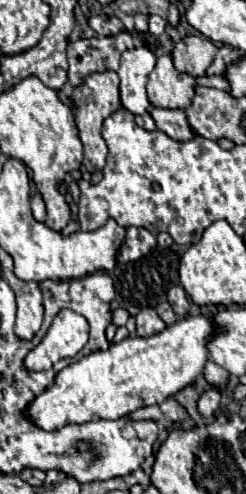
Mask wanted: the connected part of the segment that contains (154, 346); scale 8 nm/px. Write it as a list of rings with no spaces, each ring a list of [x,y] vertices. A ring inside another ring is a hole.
[[[198,315],[180,319],[152,337],[128,337],[112,343],[108,351],[86,355],[64,367],[54,377],[54,383],[28,403],[24,415],[44,431],[58,431],[70,423],[120,419],[144,405],[162,403],[200,377],[208,357],[206,343],[210,337],[212,321]]]

